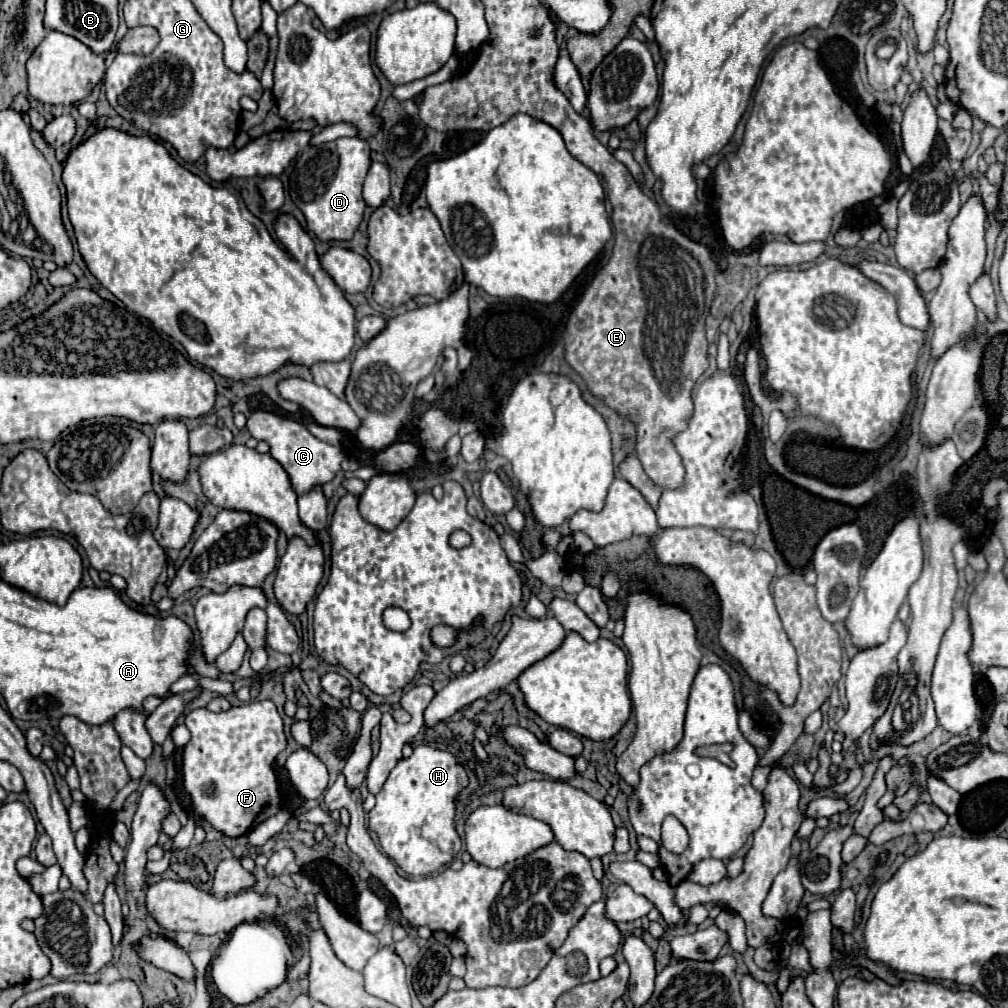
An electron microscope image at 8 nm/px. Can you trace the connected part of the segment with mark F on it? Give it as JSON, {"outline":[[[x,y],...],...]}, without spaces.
{"outline":[[[270,700],[232,706],[226,712],[210,712],[208,708],[196,708],[186,718],[192,738],[184,746],[182,754],[182,778],[184,790],[192,798],[192,812],[188,812],[186,826],[182,827],[171,848],[159,861],[148,861],[146,871],[161,874],[170,865],[172,850],[187,848],[195,831],[198,818],[210,822],[226,836],[248,836],[266,816],[274,816],[282,810],[280,784],[272,768],[276,756],[286,748],[284,722]]]}

